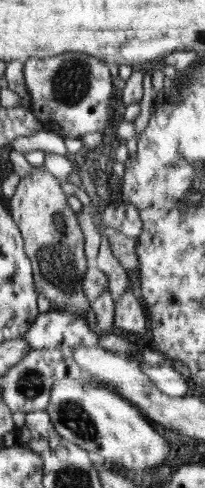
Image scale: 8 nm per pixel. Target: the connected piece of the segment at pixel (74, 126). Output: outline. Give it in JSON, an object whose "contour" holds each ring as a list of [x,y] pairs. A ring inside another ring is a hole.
{"contour":[[[67,52],[43,59],[27,58],[23,65],[25,84],[31,98],[30,109],[43,129],[69,138],[81,138],[87,132],[105,130],[113,96],[113,80],[107,63],[89,54]]]}

